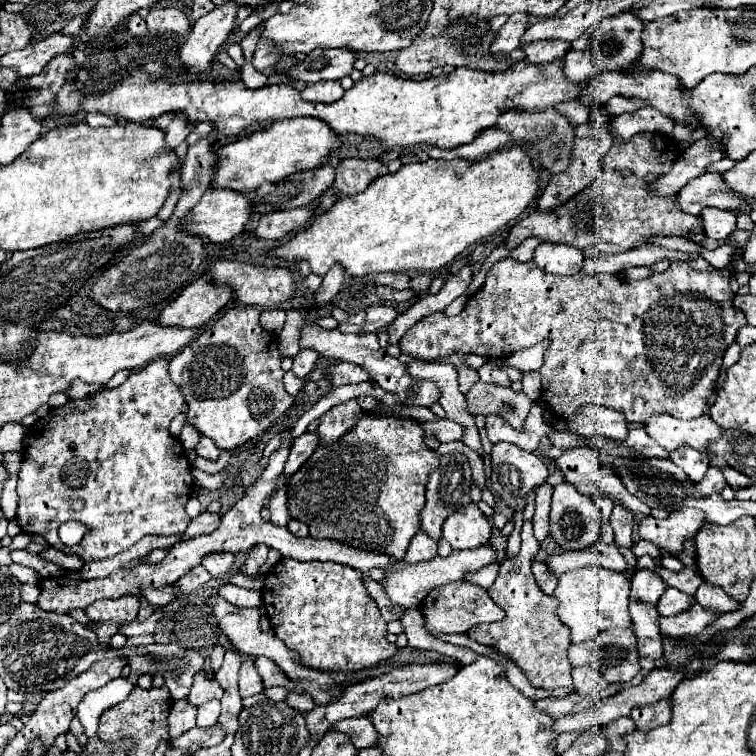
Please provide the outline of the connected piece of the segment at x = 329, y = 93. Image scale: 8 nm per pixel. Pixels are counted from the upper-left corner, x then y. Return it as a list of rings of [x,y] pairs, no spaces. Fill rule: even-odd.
[[[320,81],[310,83],[306,89],[302,89],[302,99],[314,101],[314,103],[334,103],[344,95],[344,89],[340,81]]]

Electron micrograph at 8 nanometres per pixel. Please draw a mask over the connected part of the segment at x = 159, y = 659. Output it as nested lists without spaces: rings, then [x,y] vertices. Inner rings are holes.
[[[152,643],[152,645],[138,645],[136,649],[130,651],[130,659],[128,659],[128,667],[130,671],[140,671],[142,675],[162,675],[164,683],[170,689],[172,699],[182,699],[188,697],[190,693],[190,685],[192,685],[192,677],[202,671],[206,665],[206,659],[200,655],[200,651],[196,649],[184,649],[178,643]]]

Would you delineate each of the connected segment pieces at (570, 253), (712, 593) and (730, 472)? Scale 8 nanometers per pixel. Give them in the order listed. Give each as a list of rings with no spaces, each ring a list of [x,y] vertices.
[[[540,243],[534,251],[534,263],[546,273],[554,275],[574,275],[584,263],[584,253],[570,245]]]
[[[704,581],[696,591],[696,601],[700,601],[702,607],[712,607],[712,611],[736,611],[740,607],[738,601],[730,599],[720,587]]]
[[[724,467],[722,471],[724,471],[724,477],[732,489],[740,489],[740,487],[752,483],[752,479],[748,475],[742,475],[740,471],[734,471],[732,467]]]

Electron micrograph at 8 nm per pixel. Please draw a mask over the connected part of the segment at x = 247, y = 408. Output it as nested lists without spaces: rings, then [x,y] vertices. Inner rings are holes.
[[[238,305],[234,309],[228,309],[212,327],[202,331],[196,341],[192,341],[188,347],[184,347],[184,351],[178,351],[170,359],[170,377],[186,397],[186,421],[194,425],[200,435],[214,439],[220,449],[234,449],[246,443],[248,439],[254,439],[256,435],[264,433],[294,403],[294,397],[282,385],[284,371],[280,369],[282,355],[278,351],[278,343],[274,341],[276,335],[264,331],[260,327],[258,317],[260,311],[252,307]]]

